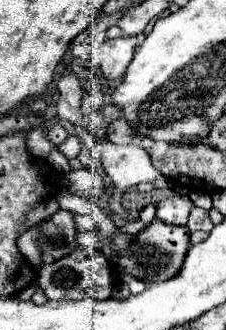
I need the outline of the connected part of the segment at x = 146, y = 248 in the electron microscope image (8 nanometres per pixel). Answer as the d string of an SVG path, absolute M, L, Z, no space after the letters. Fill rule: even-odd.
M154 219L142 233L136 233L132 237L128 249L120 255L120 269L126 275L132 275L132 277L142 279L146 283L172 279L182 269L182 259L186 257L188 247L190 247L190 231L188 231L188 227L166 225L160 219ZM156 253L160 255L158 263L156 263Z

